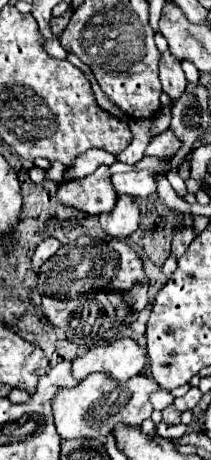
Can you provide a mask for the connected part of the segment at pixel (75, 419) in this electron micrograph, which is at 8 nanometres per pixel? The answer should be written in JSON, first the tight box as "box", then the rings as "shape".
{"box":[51,375,159,439],"shape":[[[89,375],[77,387],[61,389],[53,397],[51,407],[57,433],[61,439],[95,439],[109,435],[119,423],[129,427],[141,425],[141,421],[145,421],[153,413],[149,393],[157,389],[159,385],[143,375],[135,375],[125,383],[113,383],[111,379],[105,379],[105,375]]]}

